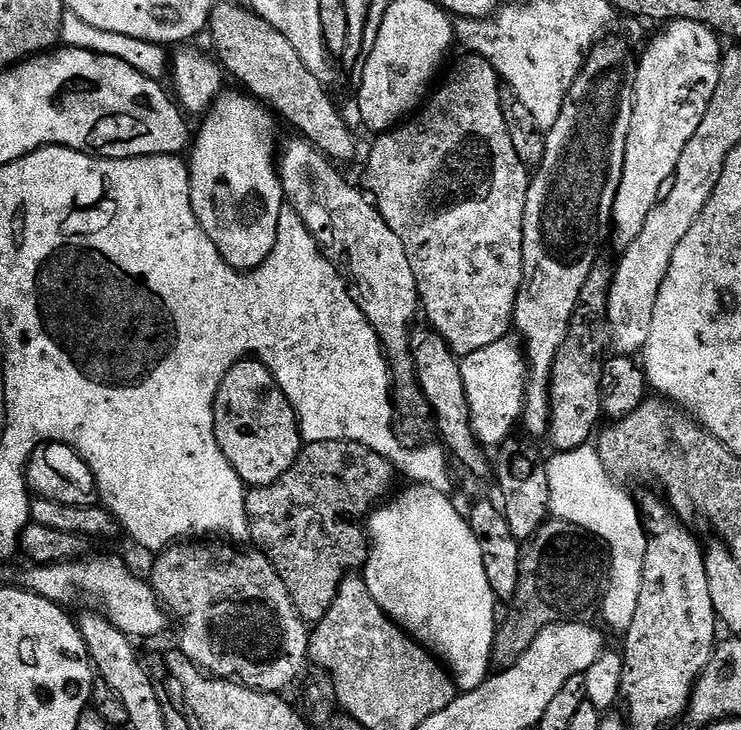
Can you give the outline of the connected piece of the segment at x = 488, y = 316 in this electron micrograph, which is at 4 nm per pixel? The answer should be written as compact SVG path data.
M471 54L465 55L465 60L460 60L452 68L452 73L445 78L444 81L439 81L438 87L427 97L426 103L413 115L411 118L405 119L403 123L392 129L391 132L385 132L377 135L376 140L372 144L372 149L368 152L368 188L371 199L374 201L378 211L382 214L382 218L386 218L386 226L390 226L390 230L394 230L394 234L398 234L402 246L406 250L406 254L410 258L410 270L414 270L414 278L416 279L416 289L420 295L420 306L423 315L428 315L427 323L430 325L432 331L437 332L447 344L452 347L453 352L457 357L463 358L474 354L474 350L486 350L486 346L491 346L492 343L505 339L513 331L514 325L512 322L512 315L516 309L516 299L520 293L522 286L522 278L524 277L524 259L522 258L522 242L524 241L524 211L526 210L526 194L528 193L528 182L530 179L530 169L526 167L518 158L518 153L514 150L514 142L510 142L510 130L506 130L506 118L502 118L502 102L500 101L500 89L502 81L499 74L494 70L494 66L488 60L483 60L480 56Z

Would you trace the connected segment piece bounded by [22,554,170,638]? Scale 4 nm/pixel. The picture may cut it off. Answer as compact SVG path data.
M95 556L71 560L69 564L42 564L29 567L22 580L23 587L50 602L69 606L79 596L85 596L89 605L103 610L114 626L133 638L160 636L170 624L169 617L147 579L139 580L116 556Z

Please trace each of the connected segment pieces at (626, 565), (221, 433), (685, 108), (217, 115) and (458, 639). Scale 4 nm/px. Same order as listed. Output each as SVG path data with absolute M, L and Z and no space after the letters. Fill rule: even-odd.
M585 446L575 448L569 452L556 452L546 460L548 477L550 478L550 502L548 503L551 515L558 520L565 520L579 528L585 528L591 536L596 537L604 545L610 557L608 583L604 590L602 613L604 620L617 634L627 632L630 622L634 622L634 610L638 610L638 594L642 590L642 570L644 569L644 555L648 538L644 531L642 513L635 499L631 500L625 489L602 466L602 458L596 453L595 447Z
M239 360L222 378L214 406L214 434L222 454L245 485L261 488L278 482L298 458L302 447L296 408L279 388L274 374L261 360Z
M669 20L664 28L648 44L644 53L639 53L634 78L634 98L630 114L630 134L626 138L626 162L622 170L622 182L616 191L612 207L611 227L616 227L617 249L623 250L642 234L642 226L646 226L646 218L650 218L650 210L660 201L658 190L676 172L678 158L682 158L682 150L686 150L686 142L694 138L694 130L702 126L702 118L708 109L710 98L714 98L714 90L718 90L720 62L722 59L721 37L702 22L693 20Z
M225 91L217 96L216 103L208 109L203 117L204 125L200 133L195 133L191 145L192 160L190 159L190 198L194 206L194 214L206 230L210 242L218 246L218 254L232 268L239 272L250 272L253 268L262 266L270 252L274 250L274 242L278 238L278 222L280 212L286 206L286 197L280 185L278 171L278 144L272 133L274 116L261 101L245 94L243 91Z
M408 486L408 489L401 496L395 496L393 495L387 502L381 503L366 521L370 547L368 550L368 562L362 569L362 578L366 582L374 602L378 602L378 606L382 606L384 613L398 627L403 628L413 640L419 642L423 648L428 649L447 668L448 675L455 680L456 687L460 692L469 692L478 686L482 686L482 682L488 679L490 675L490 669L493 667L492 647L494 646L494 638L498 627L498 615L496 616L498 601L490 590L490 578L486 578L486 566L482 566L482 550L478 546L478 538L474 534L474 530L470 530L465 513L463 511L460 513L448 501L449 497L445 493L423 486Z

